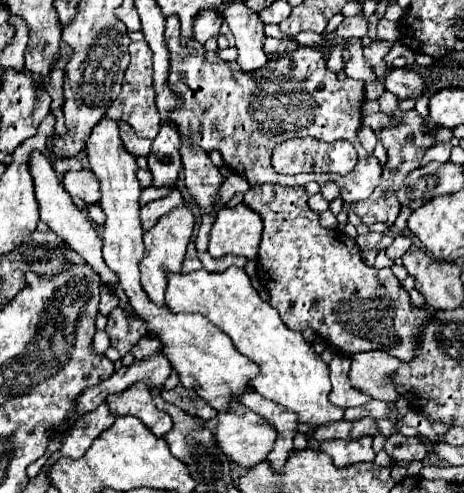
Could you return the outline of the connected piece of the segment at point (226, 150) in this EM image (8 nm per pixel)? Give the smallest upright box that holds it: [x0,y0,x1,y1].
[164,17,382,203]

